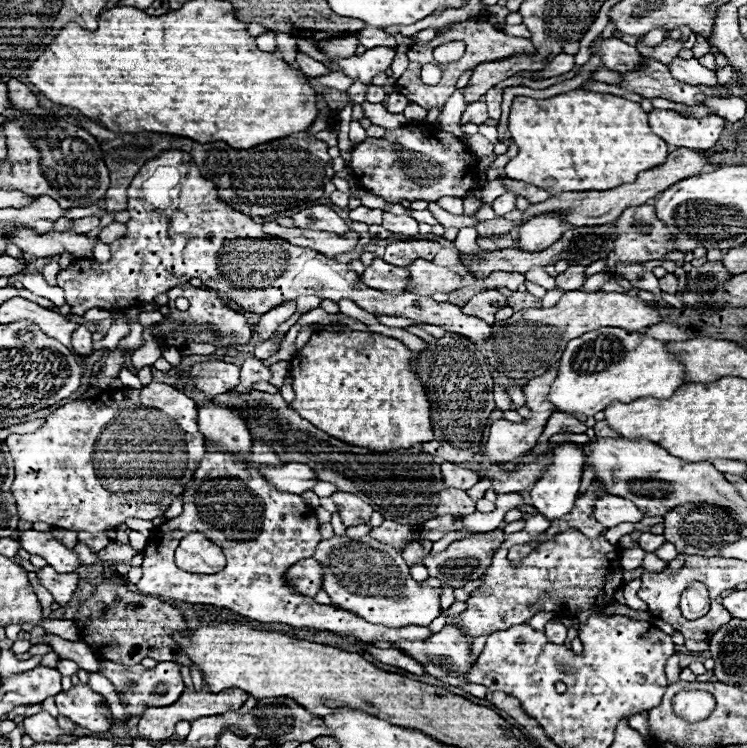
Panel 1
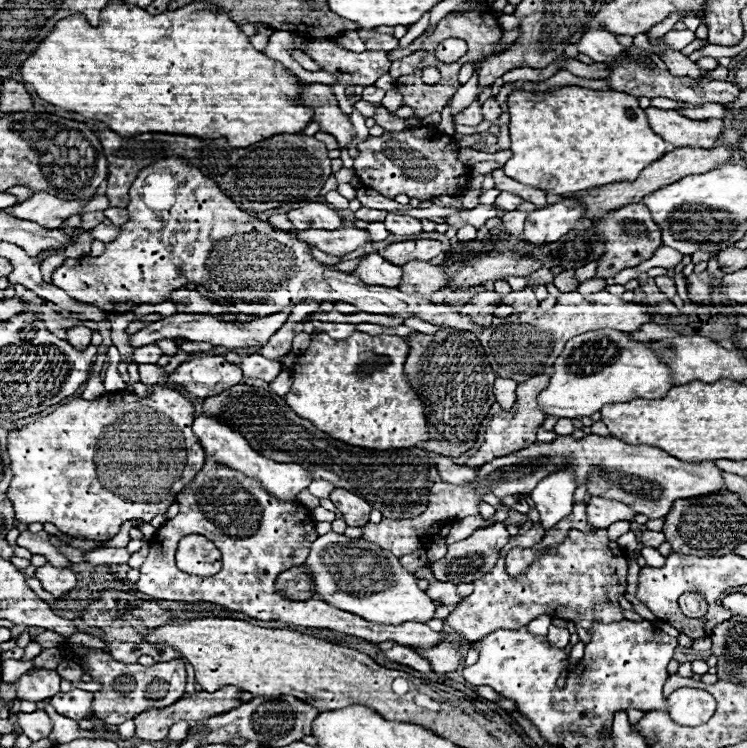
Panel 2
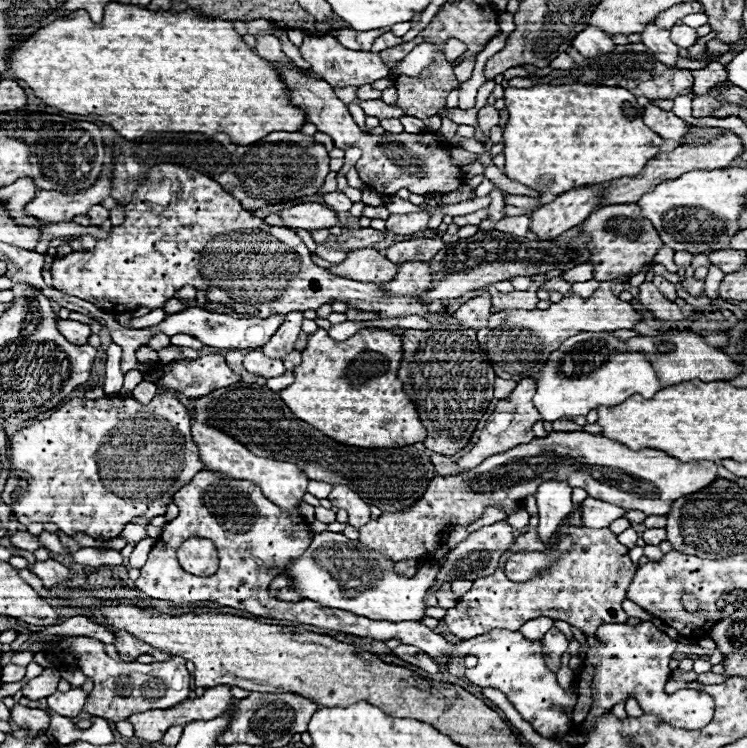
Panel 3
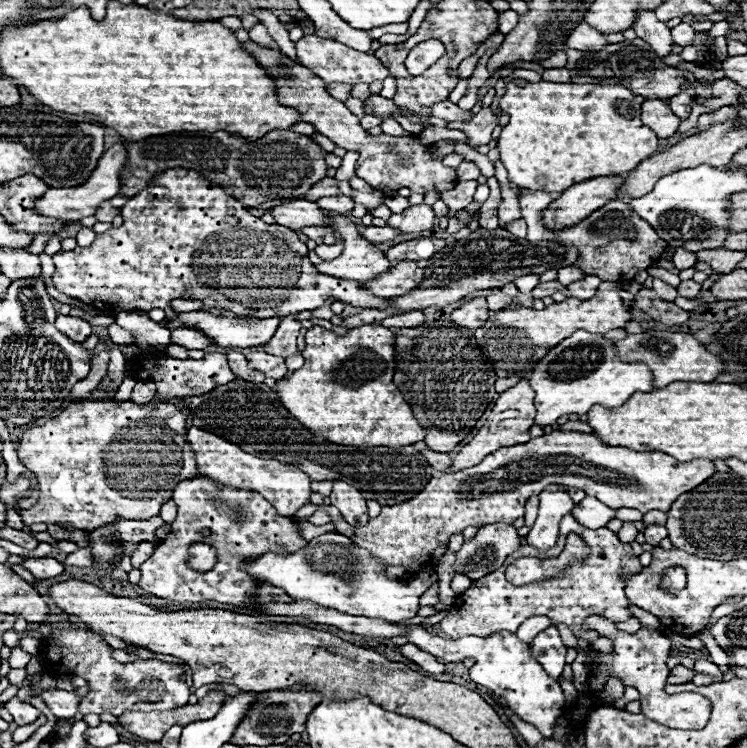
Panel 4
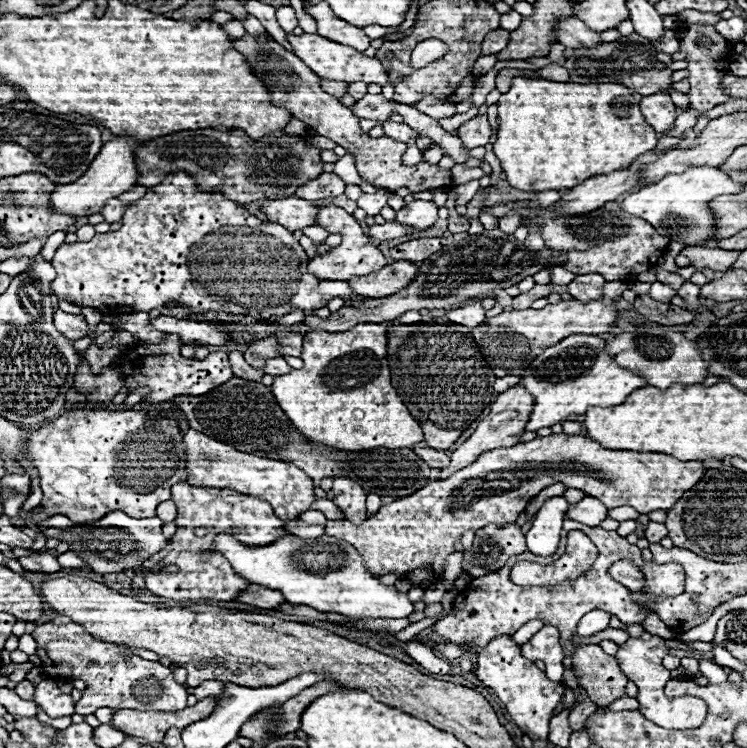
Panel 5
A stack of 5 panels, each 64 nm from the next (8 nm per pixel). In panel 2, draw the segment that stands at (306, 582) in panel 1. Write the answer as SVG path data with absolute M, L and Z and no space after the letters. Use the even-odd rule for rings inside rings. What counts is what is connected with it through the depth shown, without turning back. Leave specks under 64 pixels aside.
M304 564L282 572L276 580L276 588L292 600L312 598L312 578L308 578L308 570L304 570Z

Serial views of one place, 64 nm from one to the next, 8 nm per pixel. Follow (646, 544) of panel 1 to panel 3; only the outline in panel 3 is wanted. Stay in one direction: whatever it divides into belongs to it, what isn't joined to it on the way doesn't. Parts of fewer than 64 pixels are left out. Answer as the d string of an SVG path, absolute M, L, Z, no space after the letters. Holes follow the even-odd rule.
M648 528L644 534L642 534L642 540L650 546L658 546L660 542L666 540L666 530L664 528Z

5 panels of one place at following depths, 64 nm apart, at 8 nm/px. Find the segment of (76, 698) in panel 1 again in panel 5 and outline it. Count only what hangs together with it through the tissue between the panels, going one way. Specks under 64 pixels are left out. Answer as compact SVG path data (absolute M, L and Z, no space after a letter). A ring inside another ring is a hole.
M42 680L36 684L34 692L34 702L50 716L50 718L60 718L60 716L72 716L74 714L74 700L70 694L64 694L54 682Z

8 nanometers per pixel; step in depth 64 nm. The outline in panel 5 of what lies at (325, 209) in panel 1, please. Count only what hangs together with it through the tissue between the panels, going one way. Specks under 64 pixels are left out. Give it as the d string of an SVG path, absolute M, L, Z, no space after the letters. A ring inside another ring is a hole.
M286 196L280 200L266 200L262 204L262 212L270 218L270 222L280 224L292 232L316 224L314 202L308 202L296 196Z

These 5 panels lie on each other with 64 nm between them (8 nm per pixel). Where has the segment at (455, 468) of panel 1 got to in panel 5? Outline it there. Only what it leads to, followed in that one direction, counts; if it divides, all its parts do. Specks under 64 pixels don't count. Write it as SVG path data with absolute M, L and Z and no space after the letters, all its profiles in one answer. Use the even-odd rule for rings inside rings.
M414 448L416 454L420 454L420 458L424 458L424 462L428 462L430 468L446 468L448 462L450 462L450 456L448 452L442 452L442 450L434 450L434 448Z

